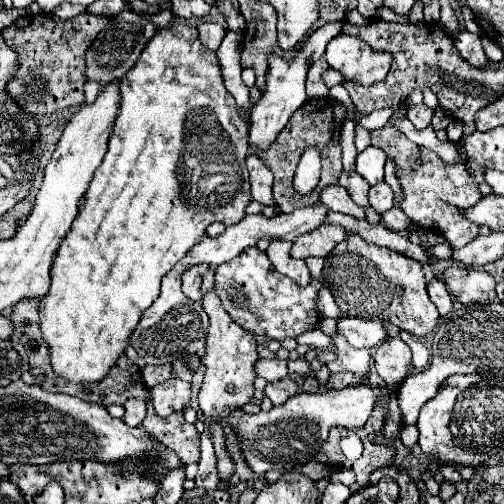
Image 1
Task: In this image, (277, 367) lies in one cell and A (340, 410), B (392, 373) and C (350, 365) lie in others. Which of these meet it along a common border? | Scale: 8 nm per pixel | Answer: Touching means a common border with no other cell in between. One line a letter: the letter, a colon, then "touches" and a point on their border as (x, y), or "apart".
A: apart
B: apart
C: apart

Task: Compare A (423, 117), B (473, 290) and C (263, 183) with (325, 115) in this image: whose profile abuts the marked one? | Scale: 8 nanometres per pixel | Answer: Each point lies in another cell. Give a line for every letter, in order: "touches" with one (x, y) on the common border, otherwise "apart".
A: apart
B: apart
C: touches (270, 171)

